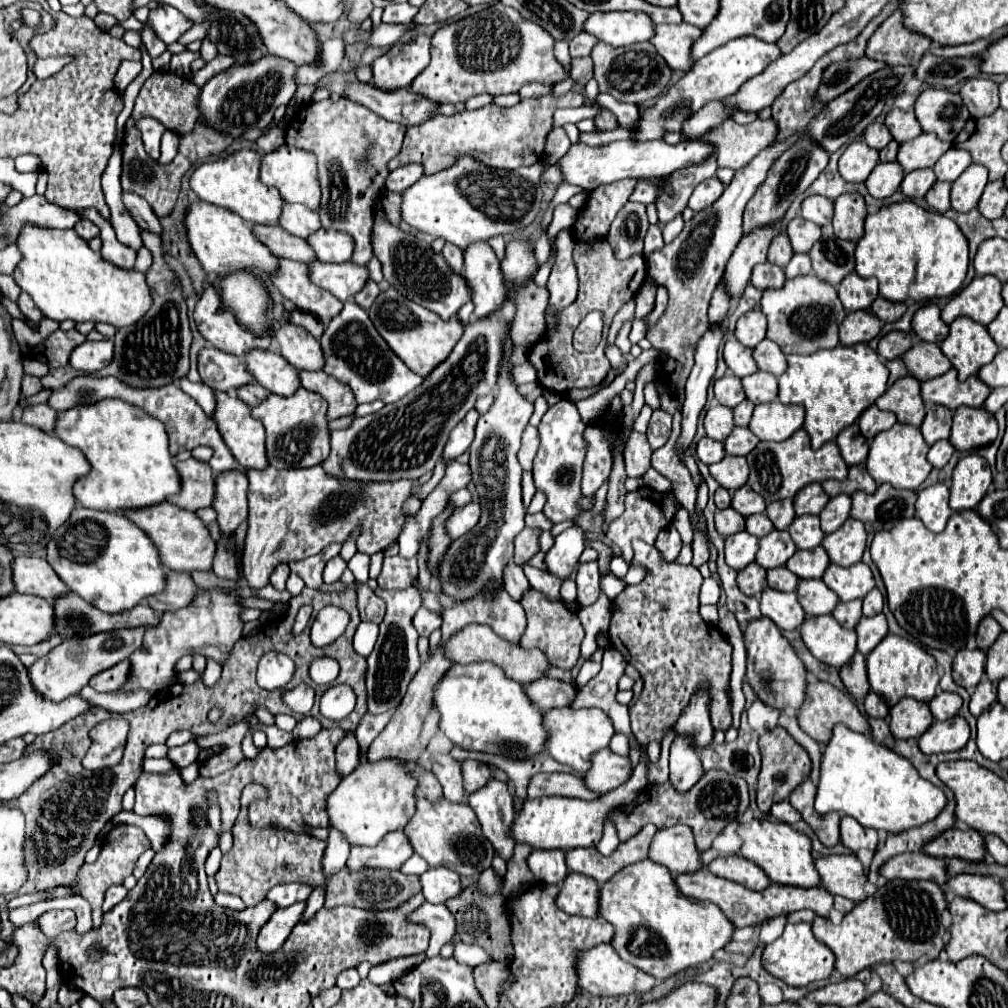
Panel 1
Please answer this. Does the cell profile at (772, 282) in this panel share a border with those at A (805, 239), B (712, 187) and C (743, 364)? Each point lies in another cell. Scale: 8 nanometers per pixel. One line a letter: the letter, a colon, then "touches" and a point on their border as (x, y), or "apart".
A: apart
B: apart
C: apart

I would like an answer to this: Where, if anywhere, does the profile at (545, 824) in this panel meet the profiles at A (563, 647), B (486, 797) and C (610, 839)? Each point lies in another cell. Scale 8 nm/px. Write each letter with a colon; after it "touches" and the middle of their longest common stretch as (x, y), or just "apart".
A: apart
B: touches (510, 829)
C: touches (602, 834)

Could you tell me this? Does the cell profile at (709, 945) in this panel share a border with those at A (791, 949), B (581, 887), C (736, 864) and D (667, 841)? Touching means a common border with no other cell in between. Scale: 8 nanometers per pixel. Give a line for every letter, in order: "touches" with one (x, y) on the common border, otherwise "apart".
A: apart
B: touches (598, 900)
C: apart
D: touches (662, 864)

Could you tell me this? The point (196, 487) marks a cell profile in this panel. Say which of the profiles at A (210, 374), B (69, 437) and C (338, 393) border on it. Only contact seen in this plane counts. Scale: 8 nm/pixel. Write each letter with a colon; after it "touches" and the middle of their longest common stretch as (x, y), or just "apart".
A: apart
B: touches (180, 480)
C: apart

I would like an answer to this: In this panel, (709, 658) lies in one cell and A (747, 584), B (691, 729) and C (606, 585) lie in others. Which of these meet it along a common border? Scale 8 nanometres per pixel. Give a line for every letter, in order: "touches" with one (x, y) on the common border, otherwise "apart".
A: apart
B: touches (690, 699)
C: touches (619, 592)

